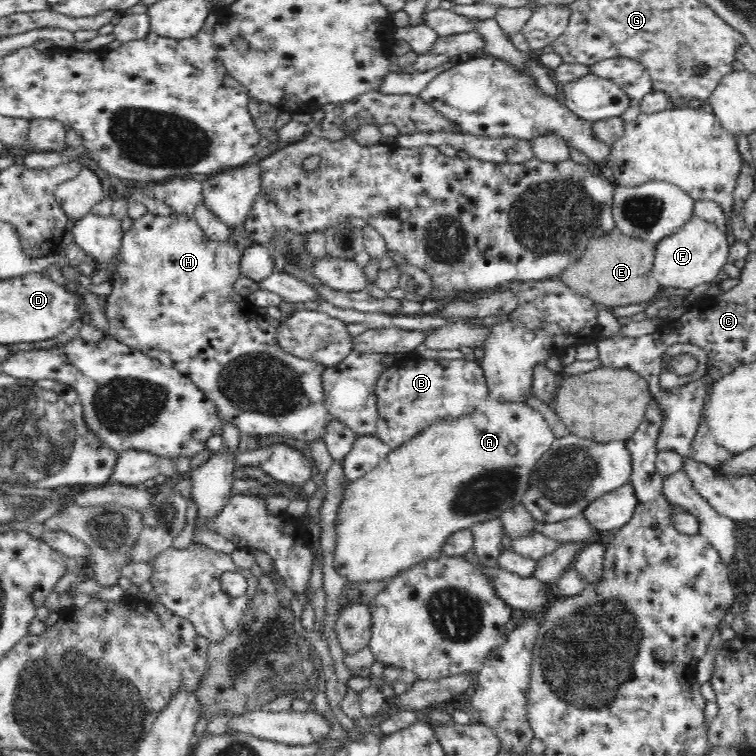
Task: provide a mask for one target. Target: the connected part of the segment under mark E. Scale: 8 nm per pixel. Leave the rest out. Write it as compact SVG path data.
M614 227L604 234L604 238L590 240L586 252L556 277L576 294L608 307L640 304L649 301L661 289L657 280L648 278L653 268L656 247L656 244L646 240L630 238Z

